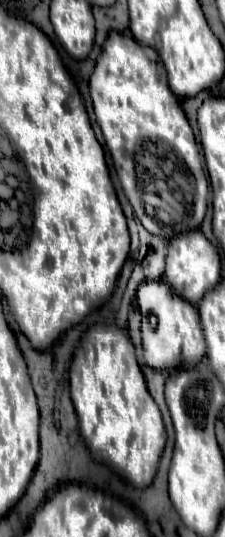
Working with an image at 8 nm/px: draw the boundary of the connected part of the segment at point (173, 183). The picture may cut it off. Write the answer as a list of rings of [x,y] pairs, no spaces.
[[[112,30],[106,38],[104,50],[96,62],[94,74],[90,76],[90,96],[94,102],[96,120],[102,128],[106,148],[112,156],[114,168],[118,172],[120,184],[124,188],[126,198],[130,200],[134,214],[144,224],[144,228],[152,234],[160,234],[172,238],[178,232],[200,228],[206,208],[208,208],[208,180],[202,168],[200,152],[188,124],[188,118],[168,86],[166,68],[158,56],[158,52],[148,46],[142,46],[126,32]]]

